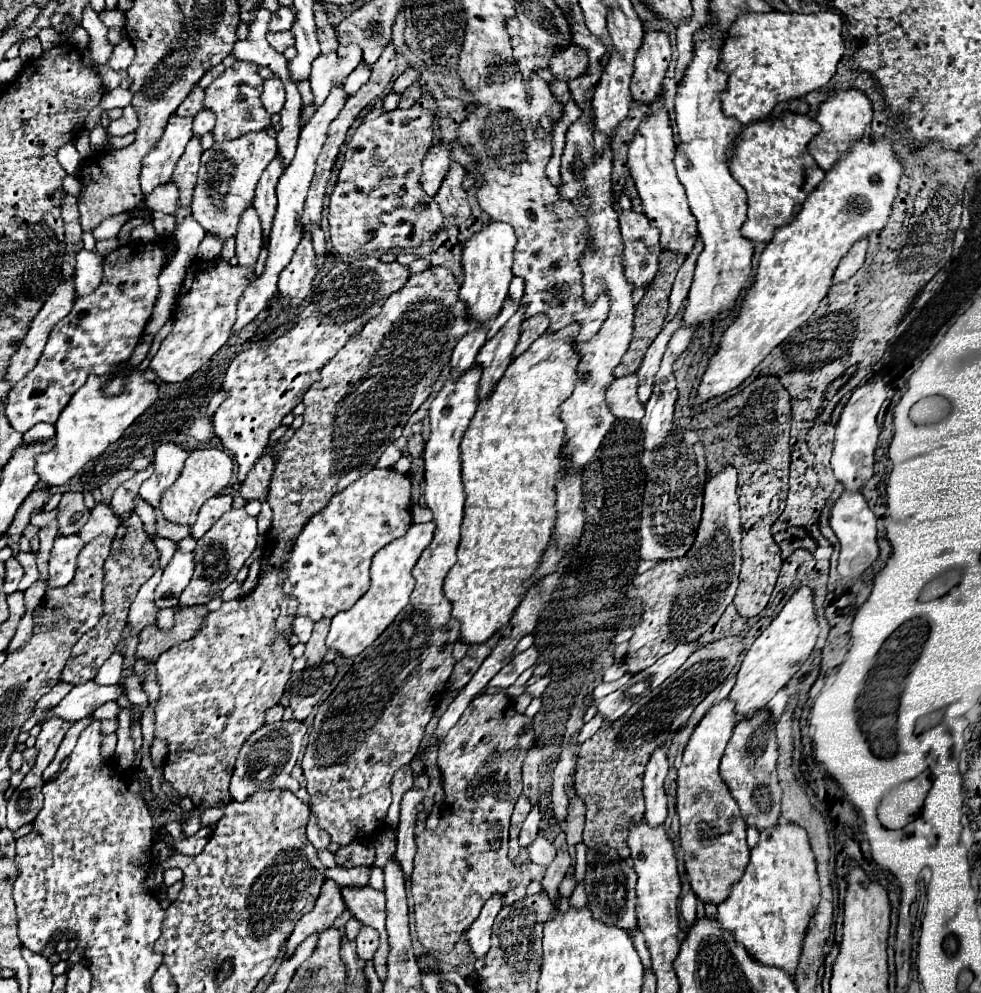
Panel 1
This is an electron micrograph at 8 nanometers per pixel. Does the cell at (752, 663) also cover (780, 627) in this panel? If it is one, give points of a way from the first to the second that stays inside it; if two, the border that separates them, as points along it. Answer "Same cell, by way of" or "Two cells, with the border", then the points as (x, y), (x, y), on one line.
Same cell, by way of (754, 658)

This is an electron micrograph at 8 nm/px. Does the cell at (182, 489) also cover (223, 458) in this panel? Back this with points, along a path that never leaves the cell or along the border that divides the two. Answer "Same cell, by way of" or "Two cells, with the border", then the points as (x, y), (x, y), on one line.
Same cell, by way of (189, 482), (209, 473)

